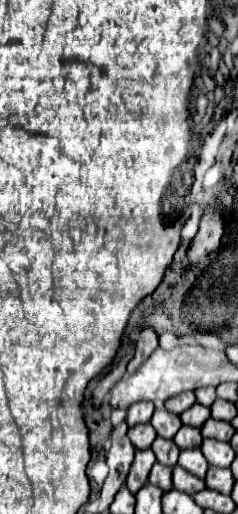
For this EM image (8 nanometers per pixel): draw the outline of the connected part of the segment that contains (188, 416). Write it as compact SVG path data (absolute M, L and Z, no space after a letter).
M195 402L189 410L185 410L185 412L181 414L181 422L183 422L183 424L189 424L189 426L201 428L203 422L205 422L209 416L211 416L209 408L203 406L203 404L199 404L199 402Z

